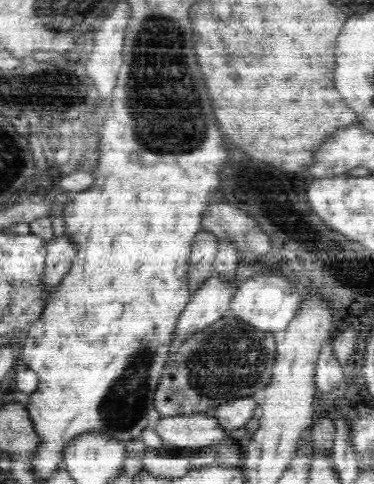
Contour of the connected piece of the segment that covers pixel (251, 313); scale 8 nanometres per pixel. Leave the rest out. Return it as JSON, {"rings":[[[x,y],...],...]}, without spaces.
{"rings":[[[273,270],[239,283],[228,314],[244,322],[250,322],[256,330],[275,333],[286,330],[301,302],[302,292],[296,288],[294,283],[286,280],[286,277],[277,275]]]}

